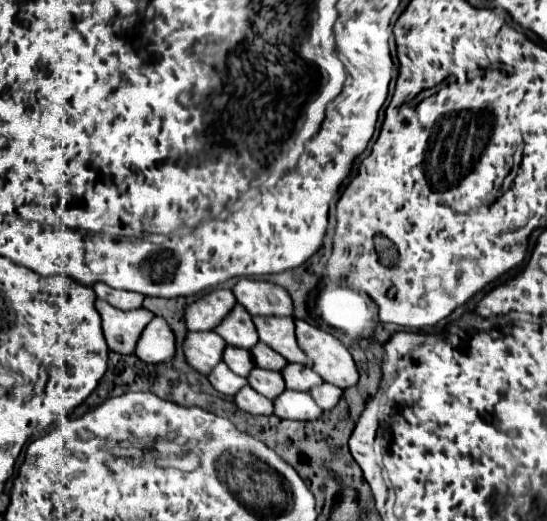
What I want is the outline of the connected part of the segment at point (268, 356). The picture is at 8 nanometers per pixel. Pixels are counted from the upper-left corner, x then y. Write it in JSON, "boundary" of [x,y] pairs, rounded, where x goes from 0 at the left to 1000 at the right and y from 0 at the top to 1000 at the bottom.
{"boundary":[[[470,658],[466,666],[459,666],[459,685],[466,693],[470,704],[477,708],[495,708],[495,712],[510,712],[510,704],[525,701],[521,689],[514,689],[514,681],[506,681],[499,670],[484,666],[481,658]]]}

